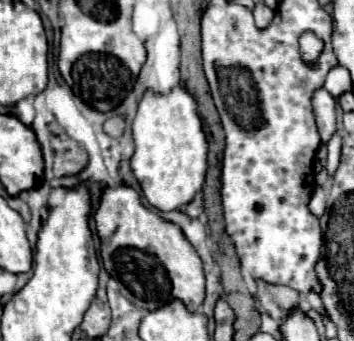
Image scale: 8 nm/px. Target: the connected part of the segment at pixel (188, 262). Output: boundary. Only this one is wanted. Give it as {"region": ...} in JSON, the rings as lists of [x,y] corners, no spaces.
{"region":[[[107,186],[93,220],[101,240],[103,266],[119,282],[119,292],[129,302],[143,310],[155,310],[177,298],[191,312],[203,304],[205,276],[199,254],[183,238],[183,230],[145,208],[131,186]]]}

